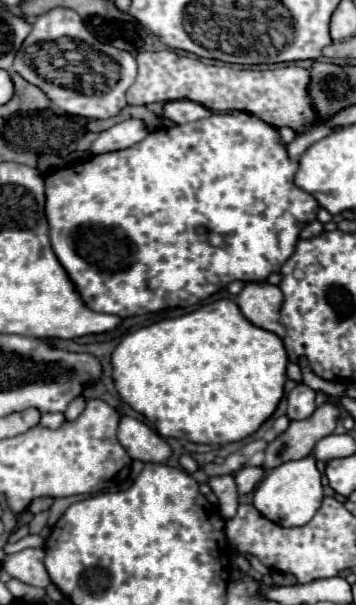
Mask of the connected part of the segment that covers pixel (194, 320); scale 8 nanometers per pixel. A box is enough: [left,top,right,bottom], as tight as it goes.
[113,300,287,444]

